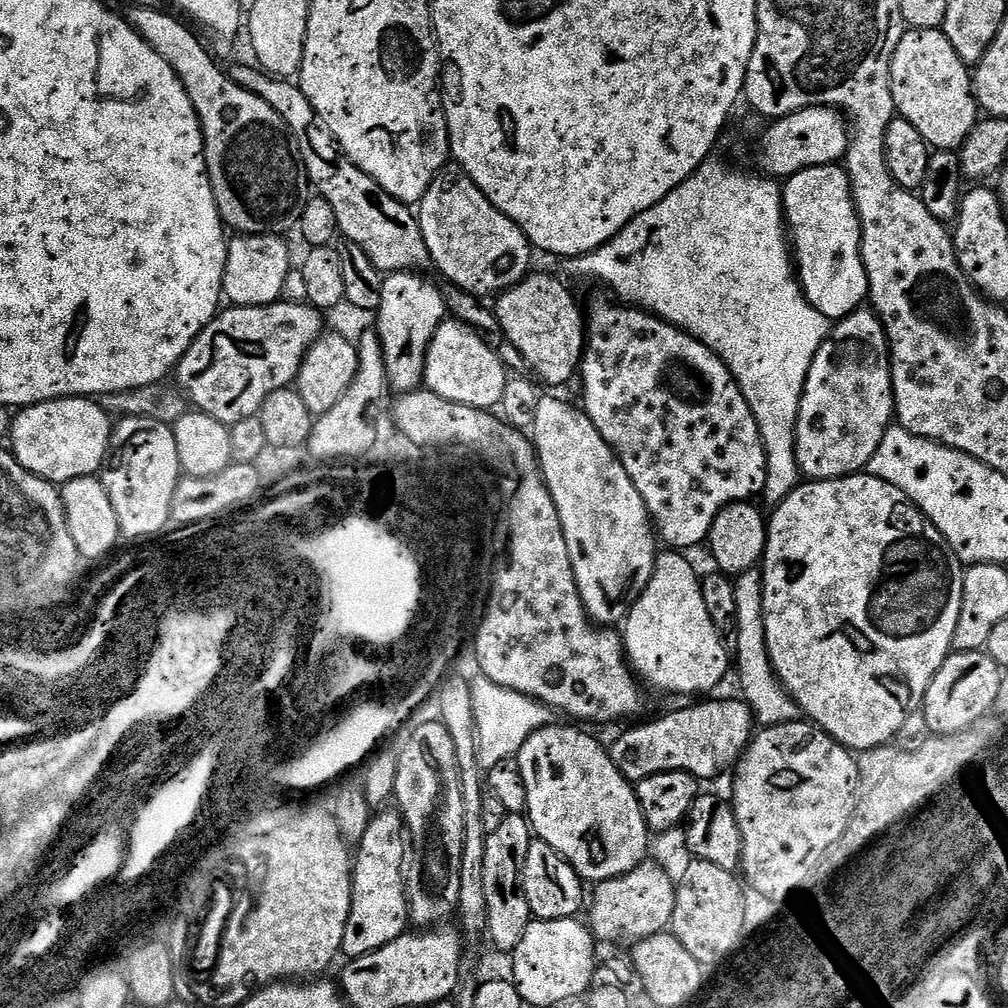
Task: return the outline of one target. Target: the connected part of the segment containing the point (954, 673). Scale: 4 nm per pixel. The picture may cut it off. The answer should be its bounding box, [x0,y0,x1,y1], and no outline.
[922,651,1002,734]

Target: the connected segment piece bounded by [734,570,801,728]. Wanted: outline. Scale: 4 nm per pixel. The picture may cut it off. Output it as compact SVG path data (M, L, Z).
M759 571L741 572L734 580L734 625L736 624L736 652L734 648L734 668L740 671L740 684L744 687L743 699L752 709L757 725L773 728L775 724L791 724L801 715L800 707L784 690L776 679L772 663L768 657L768 643L764 637L764 581Z

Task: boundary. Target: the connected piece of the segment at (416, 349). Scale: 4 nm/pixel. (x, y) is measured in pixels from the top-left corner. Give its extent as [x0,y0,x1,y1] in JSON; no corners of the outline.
[374,272,446,394]

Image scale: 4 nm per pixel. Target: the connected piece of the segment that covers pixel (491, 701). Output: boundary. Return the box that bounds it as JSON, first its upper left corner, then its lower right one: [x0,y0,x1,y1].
[471,678,550,770]

